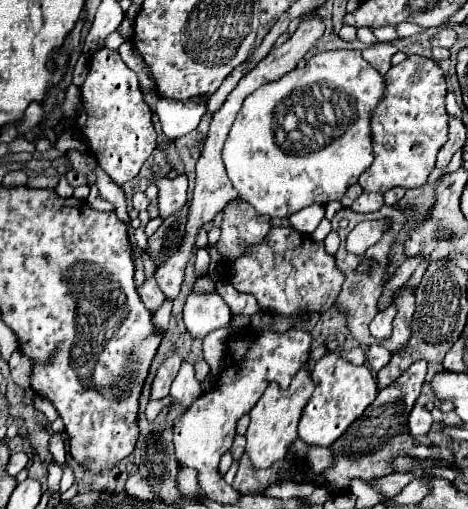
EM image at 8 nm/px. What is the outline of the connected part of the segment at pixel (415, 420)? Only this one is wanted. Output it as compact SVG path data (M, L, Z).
M416 403L414 409L412 409L412 413L410 413L410 417L408 417L408 425L410 425L410 433L414 437L428 435L430 427L432 427L432 415L430 415L430 411L426 407L422 407L422 405Z

